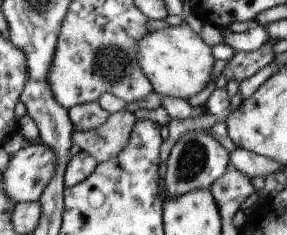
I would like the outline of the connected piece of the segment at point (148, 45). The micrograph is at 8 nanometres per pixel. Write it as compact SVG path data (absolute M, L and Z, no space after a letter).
M184 22L179 26L145 33L145 37L137 43L136 55L139 67L149 79L153 91L163 97L187 100L213 81L211 77L216 59L211 48Z

